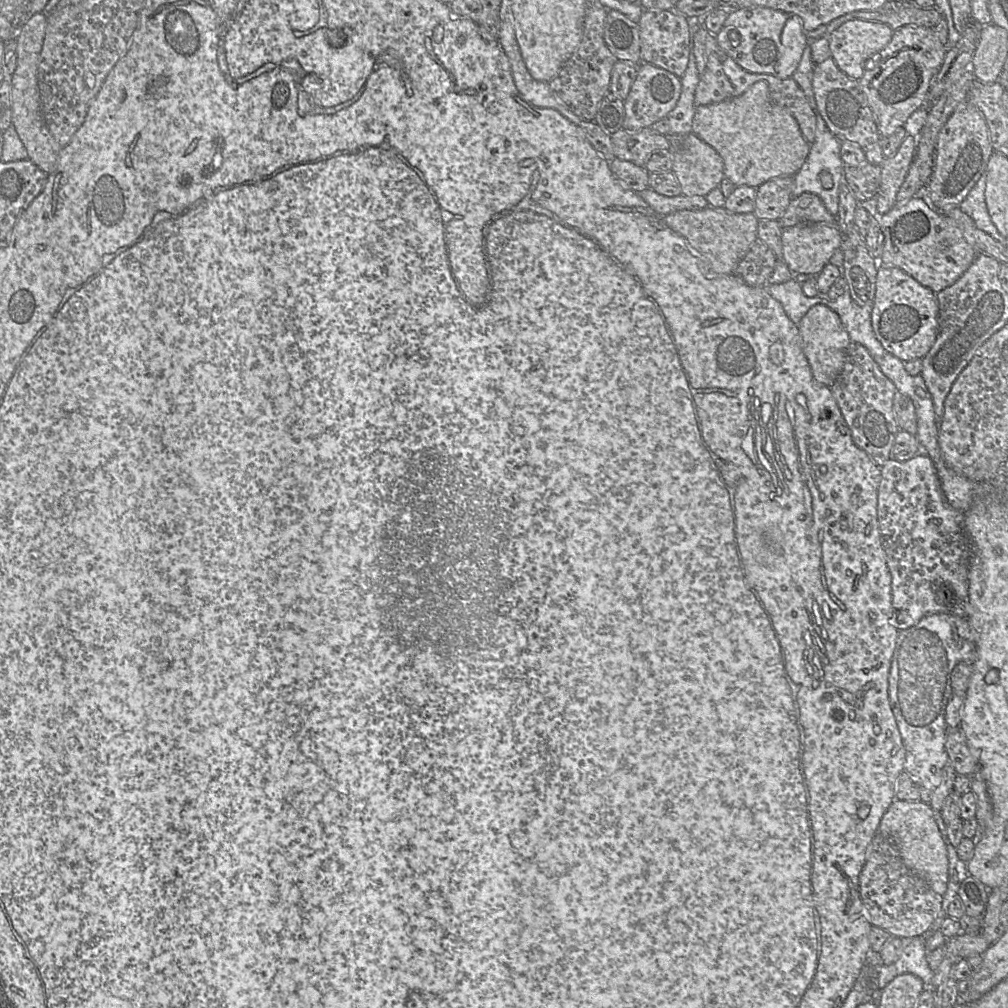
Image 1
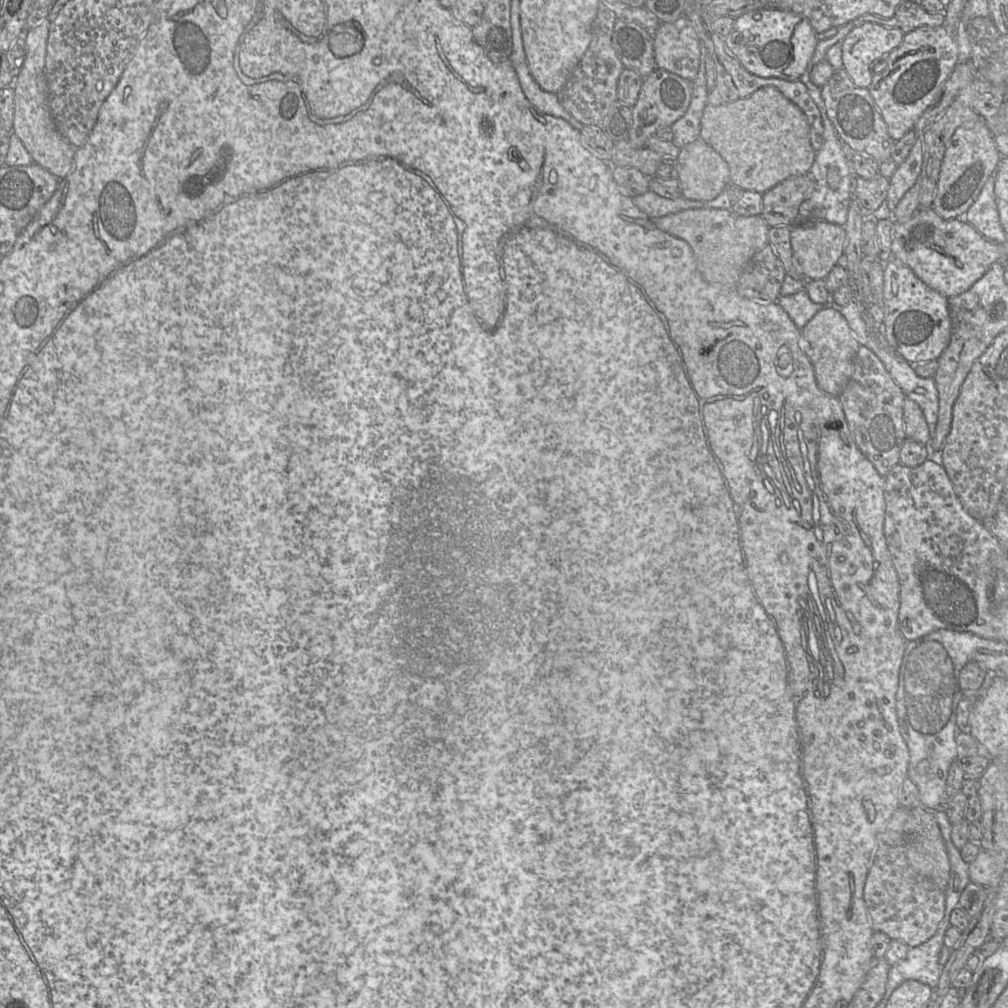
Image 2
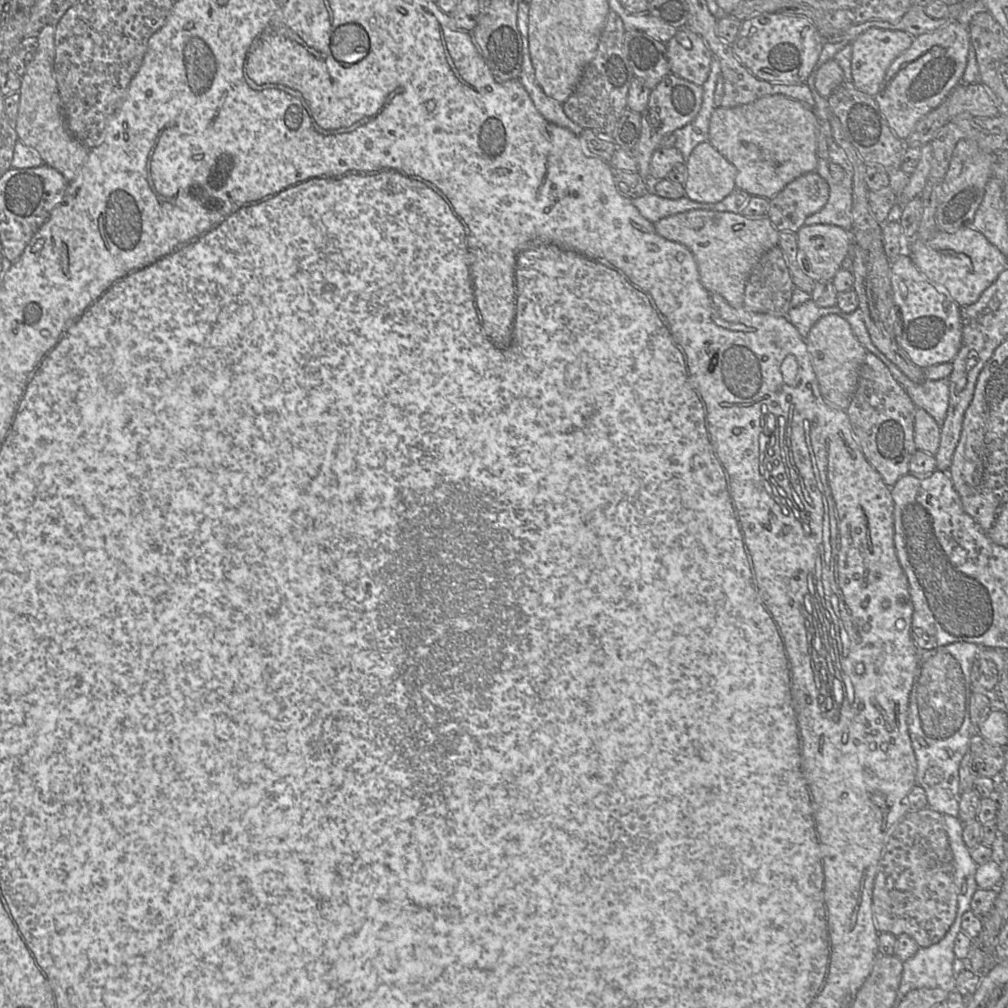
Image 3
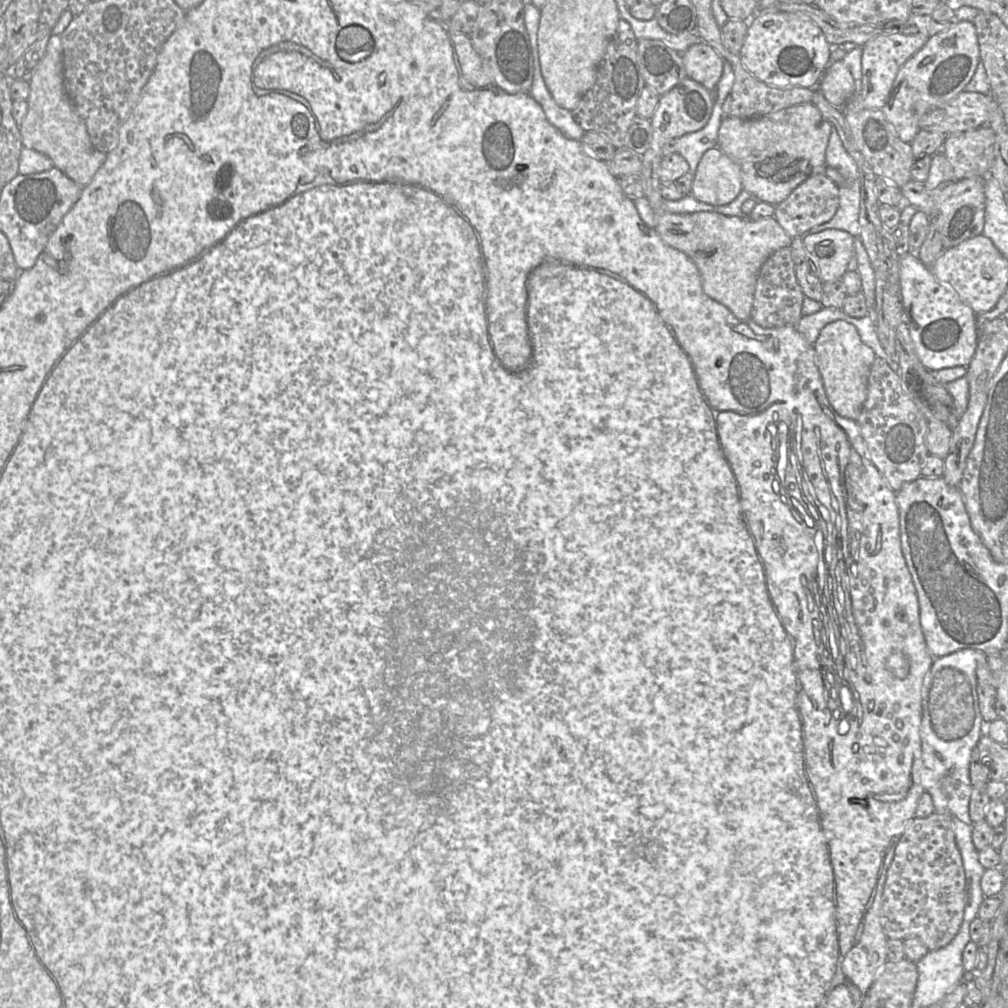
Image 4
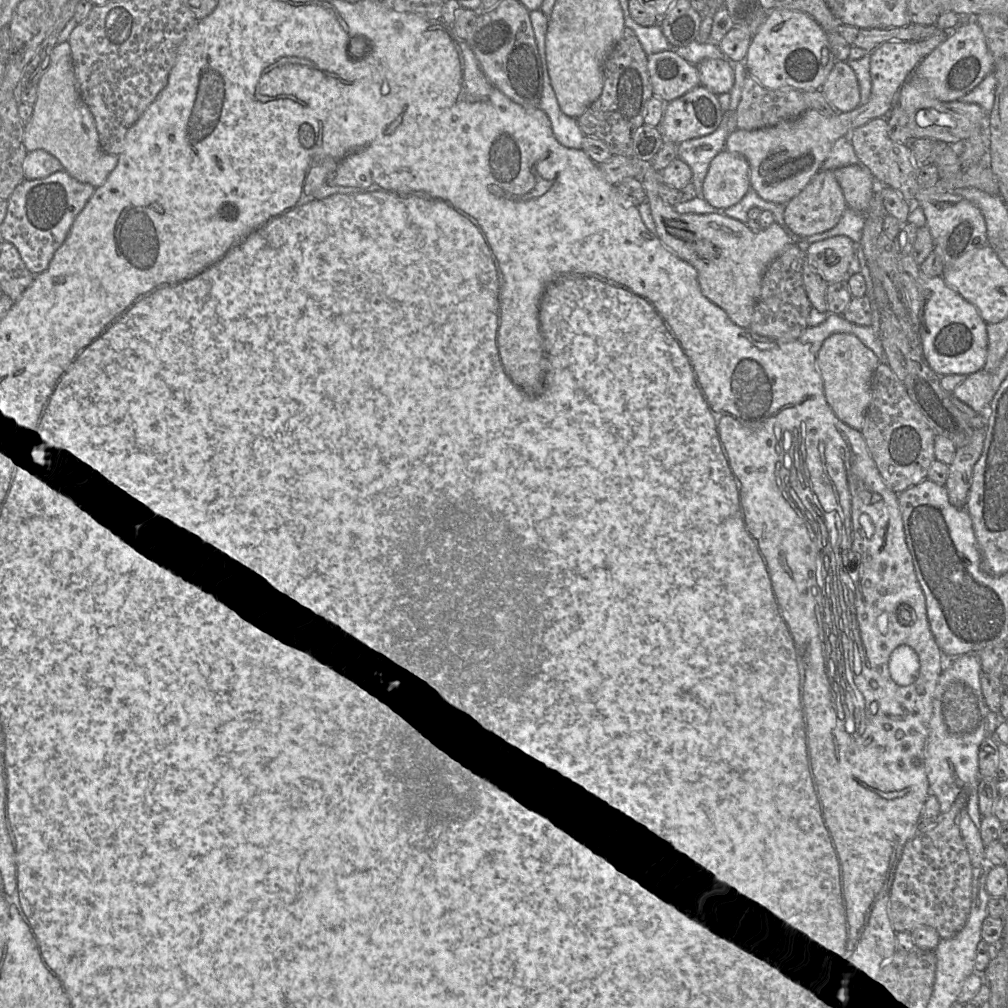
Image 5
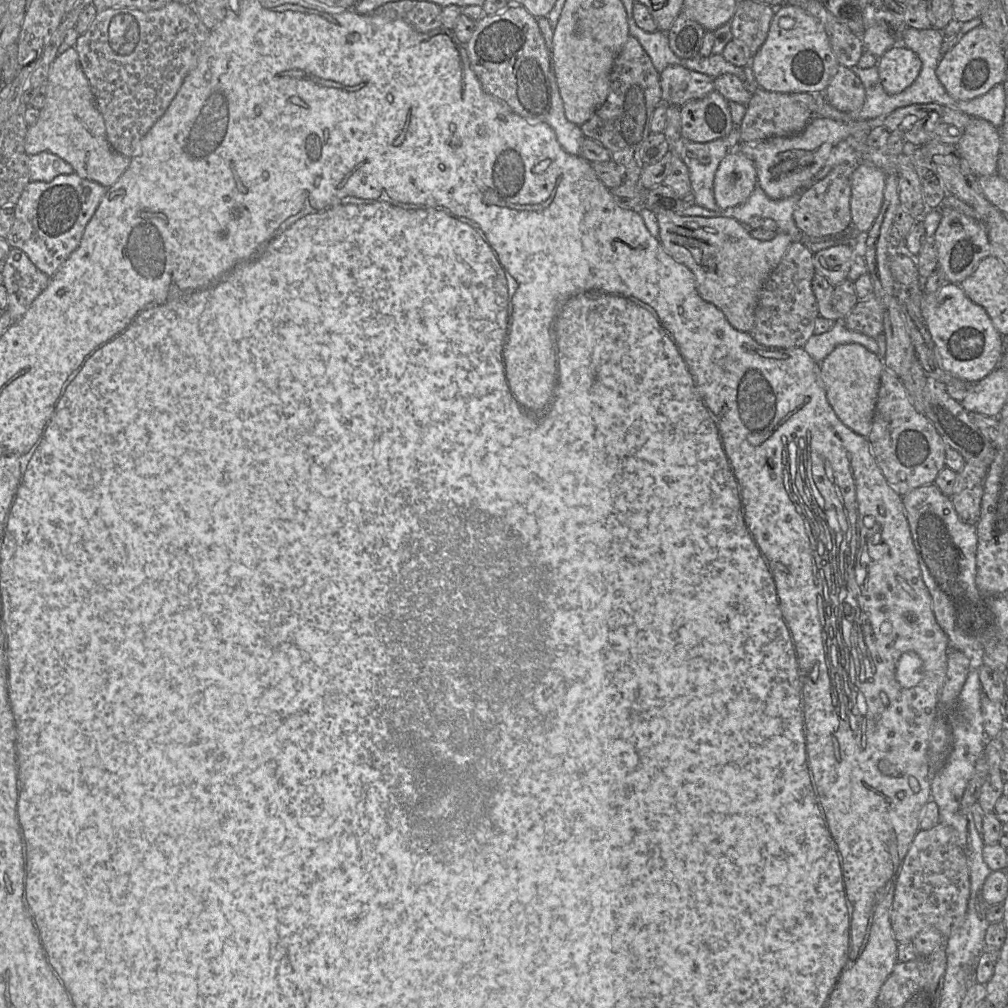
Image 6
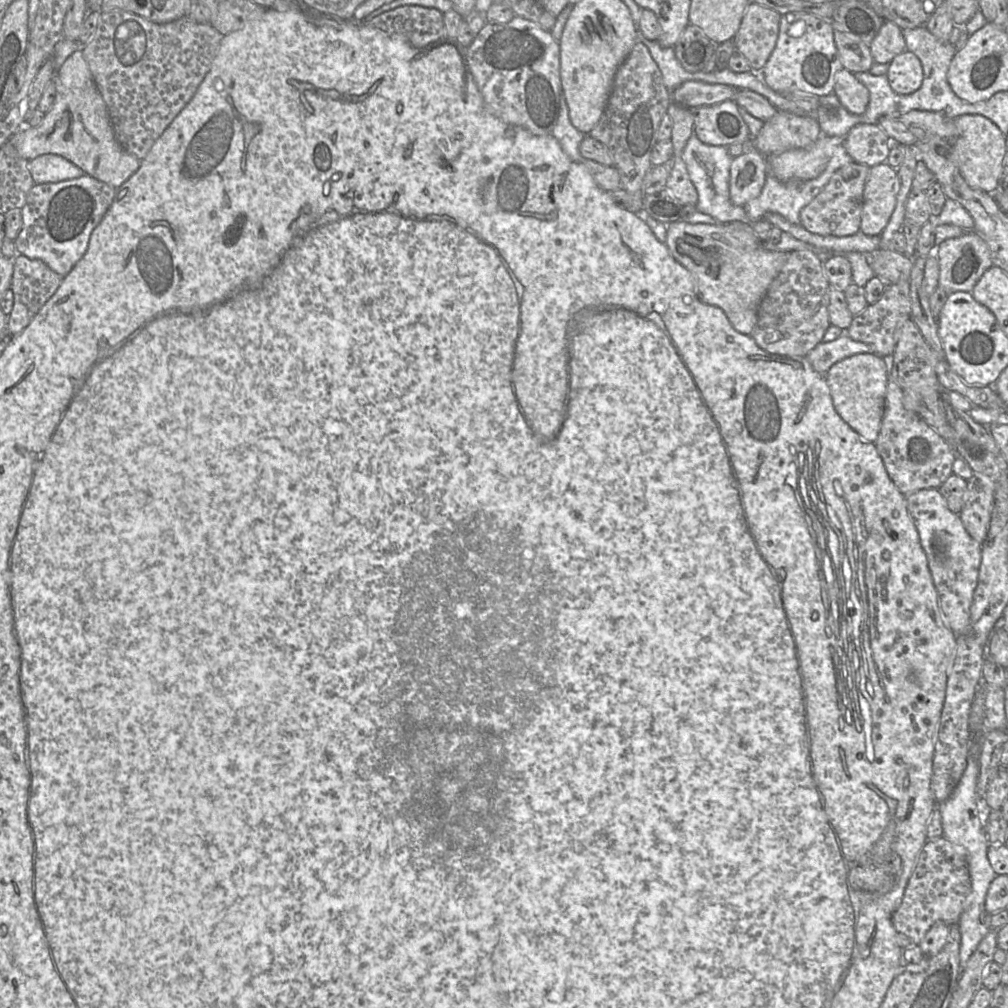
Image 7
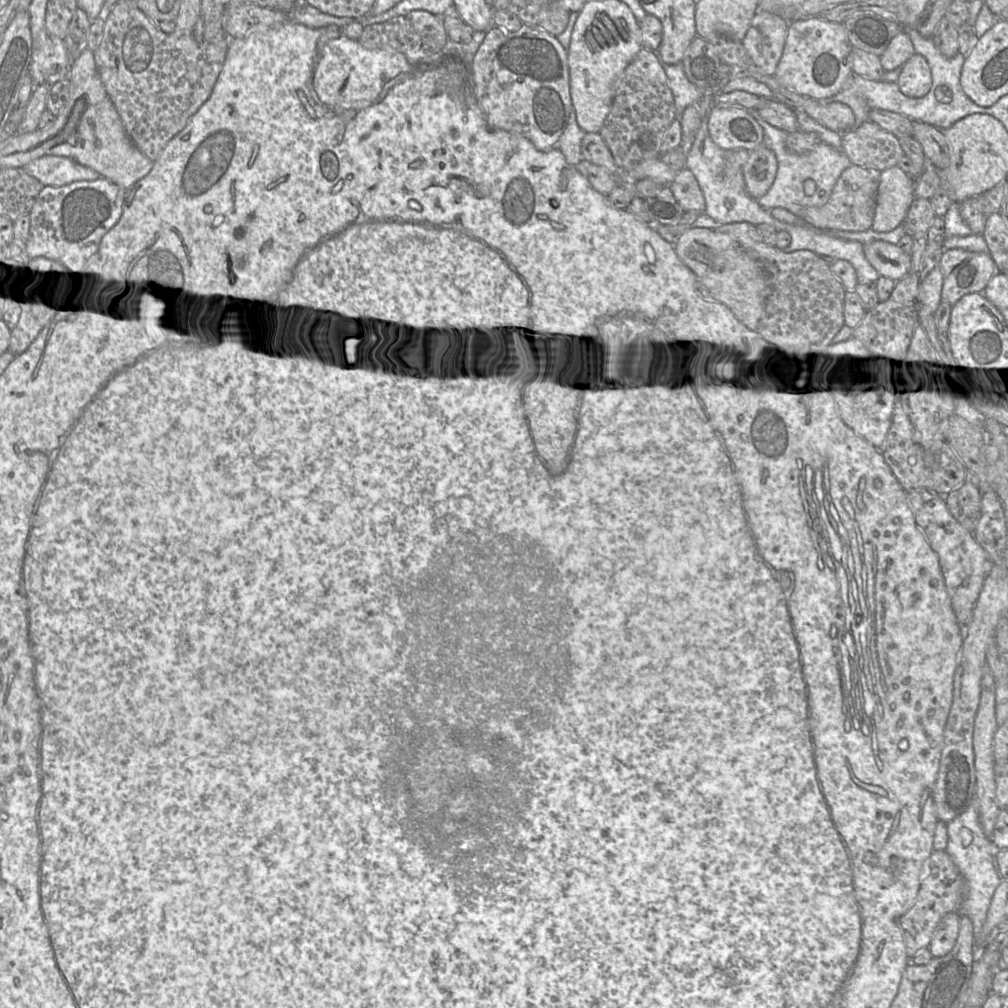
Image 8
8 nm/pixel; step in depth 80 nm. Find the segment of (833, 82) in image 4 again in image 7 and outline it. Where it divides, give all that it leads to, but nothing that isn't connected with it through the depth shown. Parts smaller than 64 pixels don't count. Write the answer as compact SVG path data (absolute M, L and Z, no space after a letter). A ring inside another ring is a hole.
M844 67L835 74L833 93L838 97L841 105L853 114L865 112L869 103L867 88Z

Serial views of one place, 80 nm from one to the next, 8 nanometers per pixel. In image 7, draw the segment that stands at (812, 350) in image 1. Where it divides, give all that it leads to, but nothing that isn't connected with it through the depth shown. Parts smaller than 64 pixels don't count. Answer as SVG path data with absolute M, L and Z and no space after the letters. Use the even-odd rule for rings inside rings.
M875 353L847 357L825 374L834 409L840 418L860 437L875 444L884 415L889 375L887 360Z

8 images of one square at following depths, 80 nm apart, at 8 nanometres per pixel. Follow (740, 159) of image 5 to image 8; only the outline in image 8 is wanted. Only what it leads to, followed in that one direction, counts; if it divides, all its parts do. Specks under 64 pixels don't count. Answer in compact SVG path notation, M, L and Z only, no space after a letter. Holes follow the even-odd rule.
M764 145L750 151L742 167L745 188L751 197L758 199L771 188L778 170L775 153Z

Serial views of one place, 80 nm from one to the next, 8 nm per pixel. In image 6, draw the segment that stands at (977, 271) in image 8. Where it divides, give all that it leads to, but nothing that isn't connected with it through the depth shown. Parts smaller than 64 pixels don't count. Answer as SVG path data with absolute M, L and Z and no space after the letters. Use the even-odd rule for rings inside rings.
M941 209L940 212L941 220L933 235L938 267L946 282L960 284L991 254L987 230L981 220L968 217L957 210Z

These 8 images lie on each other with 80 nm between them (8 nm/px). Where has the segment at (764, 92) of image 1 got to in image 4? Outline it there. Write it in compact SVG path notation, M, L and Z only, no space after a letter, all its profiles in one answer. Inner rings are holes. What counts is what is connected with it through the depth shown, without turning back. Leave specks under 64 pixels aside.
M799 104L753 119L725 116L716 147L740 166L743 190L776 206L806 179L824 171L833 129L814 104Z

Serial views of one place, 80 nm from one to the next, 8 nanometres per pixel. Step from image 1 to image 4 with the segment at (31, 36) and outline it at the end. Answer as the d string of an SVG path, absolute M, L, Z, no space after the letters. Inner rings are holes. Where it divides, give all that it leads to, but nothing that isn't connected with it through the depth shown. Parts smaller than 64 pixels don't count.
M49 35L46 53L32 70L28 82L28 112L19 125L23 146L46 155L54 167L79 185L86 186L105 162L107 154L93 146L85 122L67 97L64 88L63 46L59 35Z

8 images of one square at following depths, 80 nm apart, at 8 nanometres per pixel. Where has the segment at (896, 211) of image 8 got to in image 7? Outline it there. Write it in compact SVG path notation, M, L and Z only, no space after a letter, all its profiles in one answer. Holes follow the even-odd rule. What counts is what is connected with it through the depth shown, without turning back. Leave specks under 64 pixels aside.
M886 162L873 166L865 183L860 231L879 236L896 206L900 188L896 169Z

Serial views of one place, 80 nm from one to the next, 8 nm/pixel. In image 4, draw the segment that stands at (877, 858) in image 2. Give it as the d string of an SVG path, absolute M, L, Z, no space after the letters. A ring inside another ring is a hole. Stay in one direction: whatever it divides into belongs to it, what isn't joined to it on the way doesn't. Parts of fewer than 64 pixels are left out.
M937 812L926 818L915 817L899 839L887 871L881 899L883 931L887 939L917 937L932 951L946 946L959 932L966 905L966 877L952 819L950 814Z

